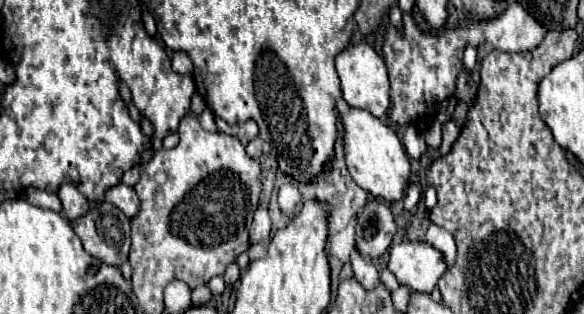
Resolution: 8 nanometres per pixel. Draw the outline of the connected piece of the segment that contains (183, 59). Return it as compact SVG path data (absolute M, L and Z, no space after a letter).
M184 51L174 53L174 57L172 57L172 69L176 73L180 73L180 75L190 75L192 73L192 61L190 61L190 57Z

